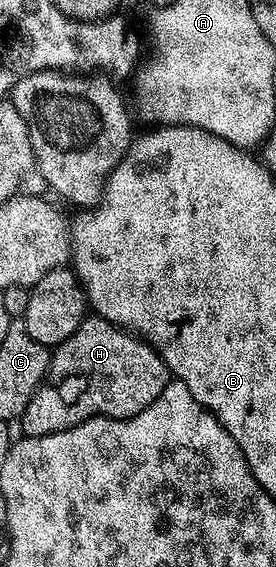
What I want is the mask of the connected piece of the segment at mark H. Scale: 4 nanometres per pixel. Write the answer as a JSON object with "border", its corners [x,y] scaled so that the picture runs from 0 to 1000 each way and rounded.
{"border":[[[319,557],[250,600],[196,612],[170,665],[83,728],[83,764],[145,772],[326,737],[478,737],[583,698],[609,672],[601,642],[536,603],[377,561]]]}

